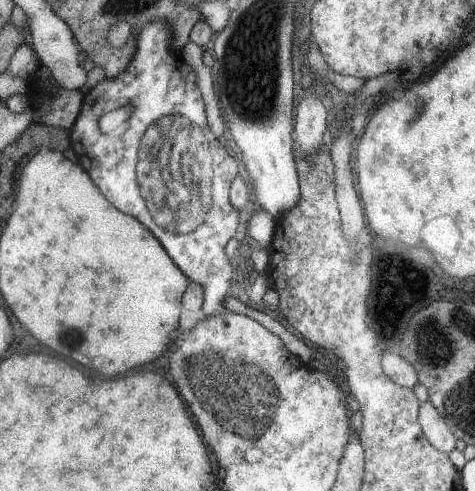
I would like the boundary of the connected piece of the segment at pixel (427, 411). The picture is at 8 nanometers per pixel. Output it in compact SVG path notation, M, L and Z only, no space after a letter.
M428 400L422 403L419 423L428 440L443 453L449 453L455 448L457 438L446 426L436 407Z

